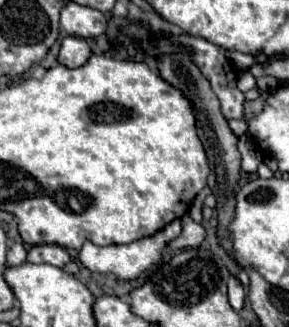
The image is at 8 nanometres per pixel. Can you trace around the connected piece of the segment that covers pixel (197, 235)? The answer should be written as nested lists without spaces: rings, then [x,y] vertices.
[[[185,214],[181,218],[181,222],[183,222],[183,230],[181,230],[181,234],[169,246],[171,248],[195,248],[195,246],[199,246],[203,242],[203,238],[205,238],[203,226],[201,224],[195,224],[189,218],[189,214]]]

